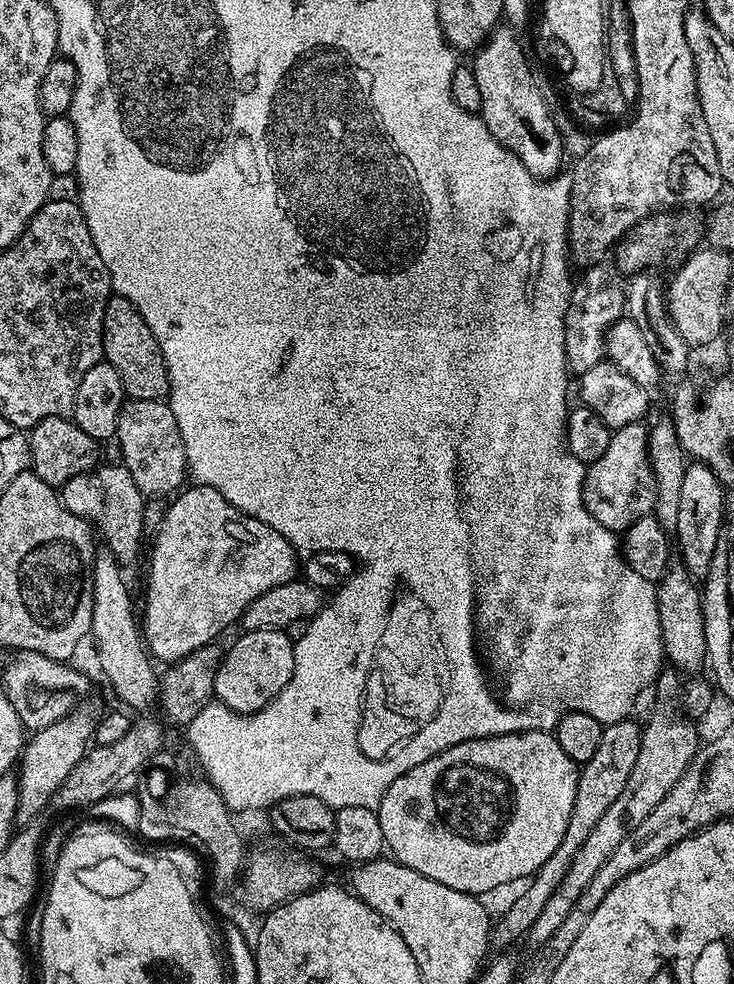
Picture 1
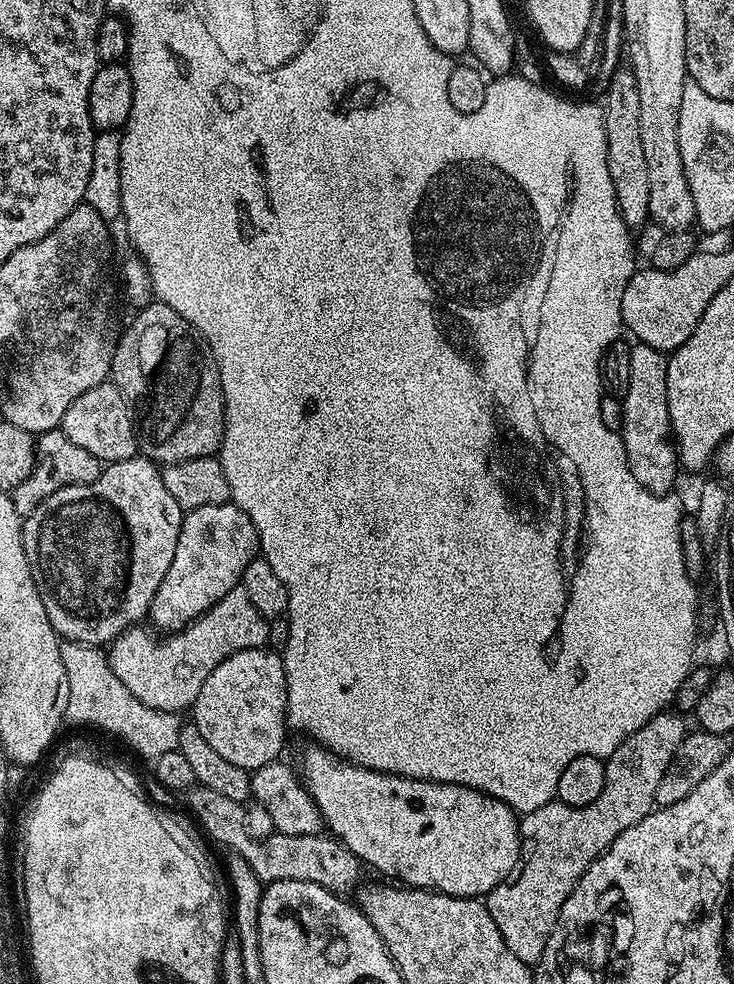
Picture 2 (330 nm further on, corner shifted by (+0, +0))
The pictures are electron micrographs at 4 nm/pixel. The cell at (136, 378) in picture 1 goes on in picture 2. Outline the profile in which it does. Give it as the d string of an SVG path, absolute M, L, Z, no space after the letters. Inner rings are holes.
M148 302L141 308L144 309L129 322L128 329L122 334L119 333L116 349L112 355L112 375L110 377L111 383L119 386L122 394L130 401L135 415L138 417L139 451L147 456L149 460L156 461L157 465L160 466L186 462L203 456L216 456L219 453L220 443L224 437L224 391L220 381L220 368L216 364L214 354L208 349L208 343L204 340L204 337L192 327L190 322L186 322L186 318L182 318L182 314L178 314L178 310L170 310L170 306L159 302Z

